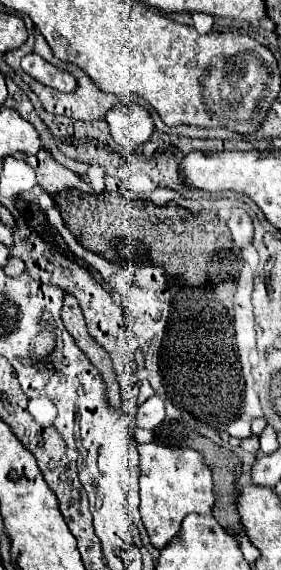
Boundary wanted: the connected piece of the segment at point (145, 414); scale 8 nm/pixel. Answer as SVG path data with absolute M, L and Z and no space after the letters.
M159 397L147 399L137 411L137 427L155 429L165 419L165 405Z

